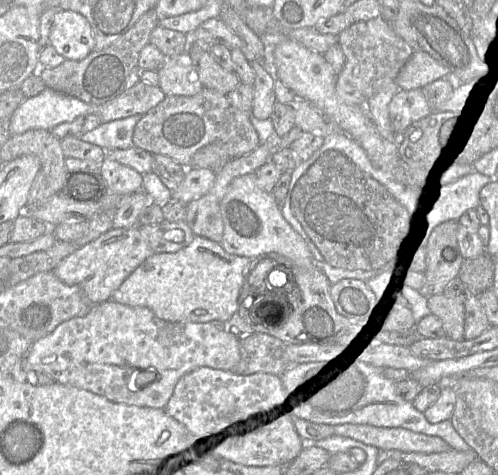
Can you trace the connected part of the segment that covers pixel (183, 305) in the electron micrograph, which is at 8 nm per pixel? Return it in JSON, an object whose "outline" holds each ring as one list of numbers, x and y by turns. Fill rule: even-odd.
{"outline":[[196,236,183,249,174,253,154,253,138,266,116,289,111,300,123,305,144,307,158,318,170,322,225,322,238,309,242,286,250,272,250,259,227,253,220,243]]}

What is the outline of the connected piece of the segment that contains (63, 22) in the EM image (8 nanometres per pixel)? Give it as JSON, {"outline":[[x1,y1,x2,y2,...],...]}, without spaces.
{"outline":[[60,8,54,16,48,42,69,60,82,60,95,48,88,20,78,12]]}

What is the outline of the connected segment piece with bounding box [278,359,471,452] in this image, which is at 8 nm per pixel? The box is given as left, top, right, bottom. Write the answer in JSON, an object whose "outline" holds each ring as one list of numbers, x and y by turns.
{"outline":[[311,360,288,364,280,377,288,408,293,417,293,428,298,426,315,426,319,424,365,424,383,428,404,428,429,436,438,436,458,451,470,451,471,447,454,429,451,421,445,420,436,424,430,423,422,412,419,412,412,401,403,399,396,390,396,382,387,378,381,369,356,364,349,360]]}

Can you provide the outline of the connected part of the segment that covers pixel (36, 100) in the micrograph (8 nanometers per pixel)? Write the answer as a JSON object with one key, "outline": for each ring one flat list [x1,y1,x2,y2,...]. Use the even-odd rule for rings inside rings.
{"outline":[[46,87,38,95,25,98,17,107,10,119,9,132,17,135,31,129,50,131,61,123,89,114,90,107,86,102]]}

